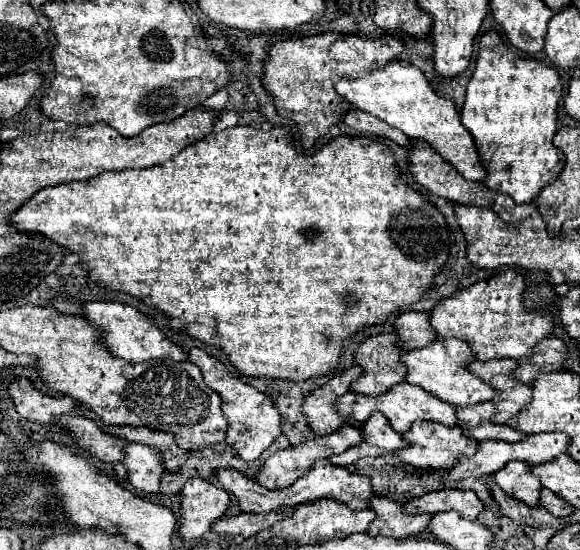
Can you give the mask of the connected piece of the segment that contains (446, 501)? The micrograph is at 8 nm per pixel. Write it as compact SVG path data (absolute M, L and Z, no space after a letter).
M441 489L425 493L423 497L413 497L411 501L403 503L405 513L439 513L439 511L457 511L461 517L475 519L483 503L477 499L473 491L463 489Z

